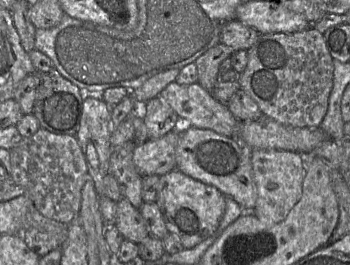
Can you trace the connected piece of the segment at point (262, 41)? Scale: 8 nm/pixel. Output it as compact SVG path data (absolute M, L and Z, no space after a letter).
M313 27L296 33L270 33L259 35L254 45L247 50L248 62L239 74L240 89L258 105L263 116L279 124L295 128L317 128L322 123L333 87L333 58L326 46L323 34Z

